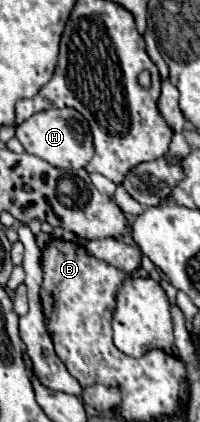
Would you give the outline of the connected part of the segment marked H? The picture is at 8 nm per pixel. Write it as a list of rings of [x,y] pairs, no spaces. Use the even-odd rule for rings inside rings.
[[[46,109],[32,115],[28,121],[16,127],[16,139],[22,143],[24,151],[36,155],[58,169],[82,169],[94,155],[92,133],[88,123],[76,109]]]

